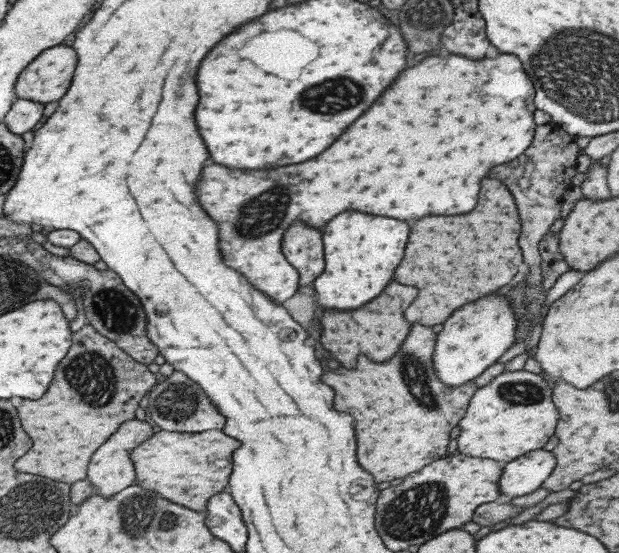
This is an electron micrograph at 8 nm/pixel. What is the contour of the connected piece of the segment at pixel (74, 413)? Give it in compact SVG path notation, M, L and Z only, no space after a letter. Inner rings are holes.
M83 325L83 329L89 329L87 333L75 332L75 347L69 347L67 355L59 361L55 375L49 383L49 389L39 397L39 401L21 401L19 417L23 421L25 431L31 435L31 451L17 461L17 469L25 473L35 473L53 481L67 481L70 485L85 477L85 469L89 463L91 453L119 427L119 423L134 417L135 408L139 400L156 383L153 373L150 373L145 364L137 363L131 356L125 353L119 346L109 341L107 337L101 339L99 333L95 333L94 326ZM83 377L87 377L87 393L83 393Z

